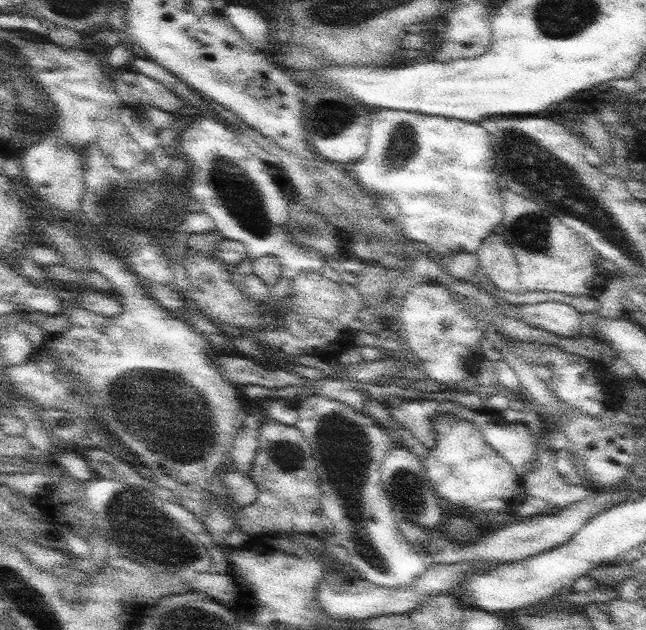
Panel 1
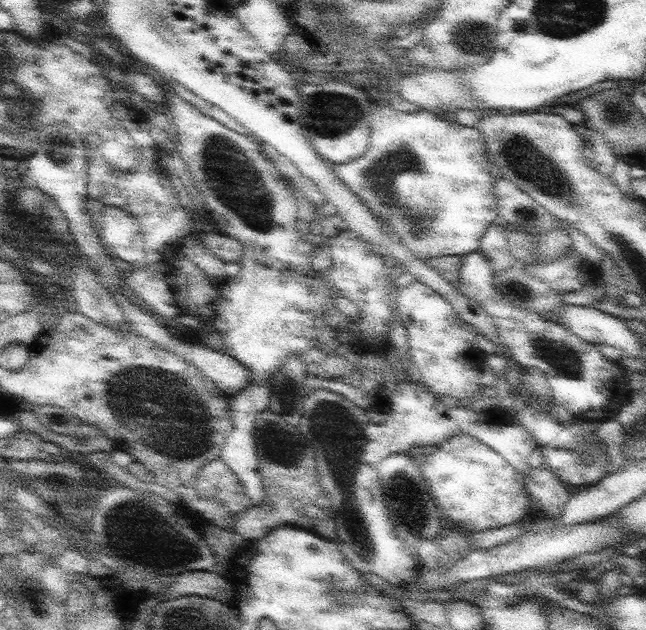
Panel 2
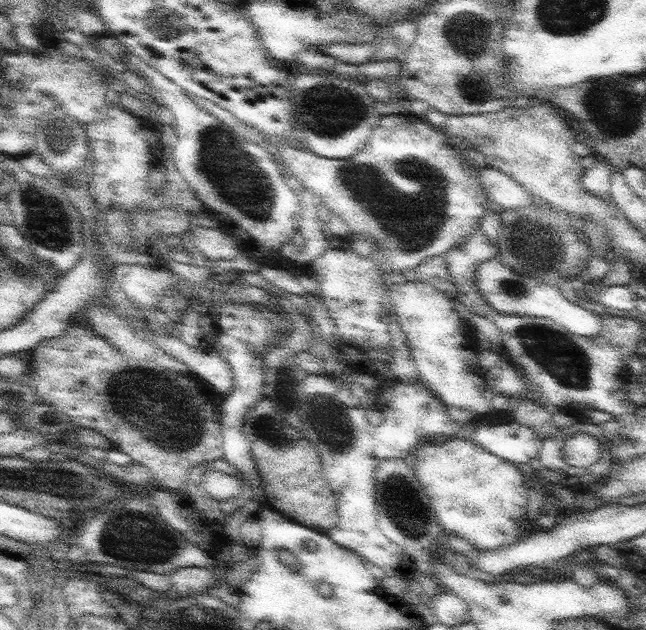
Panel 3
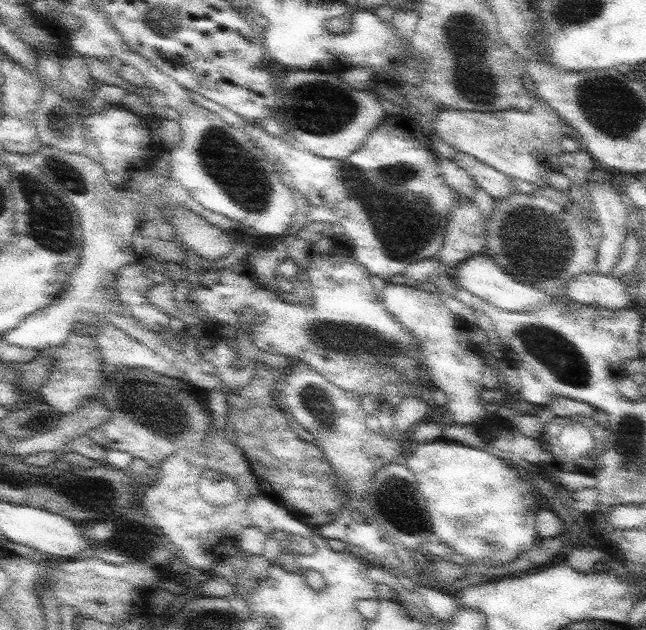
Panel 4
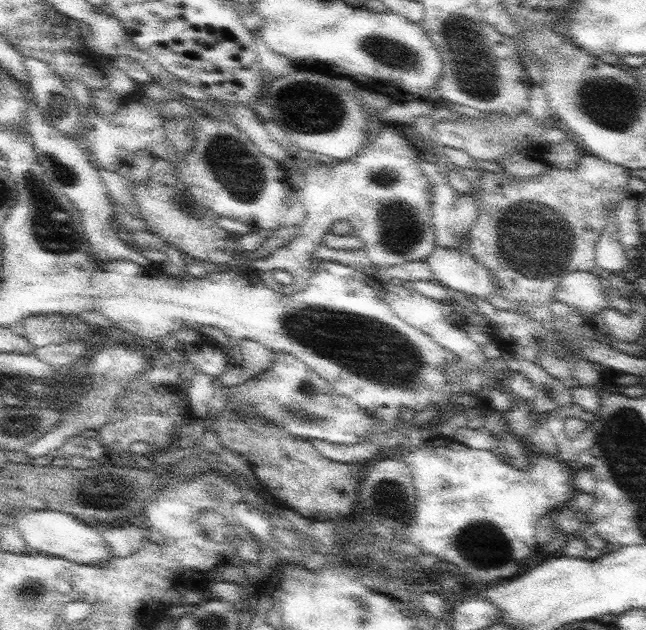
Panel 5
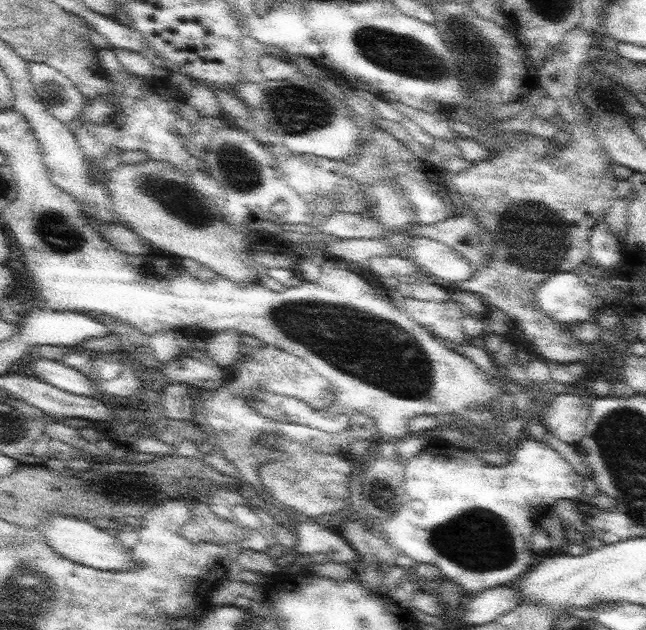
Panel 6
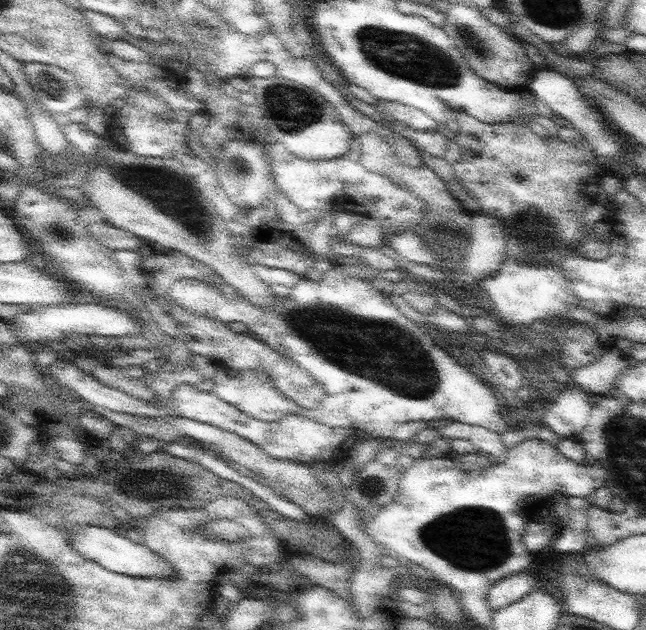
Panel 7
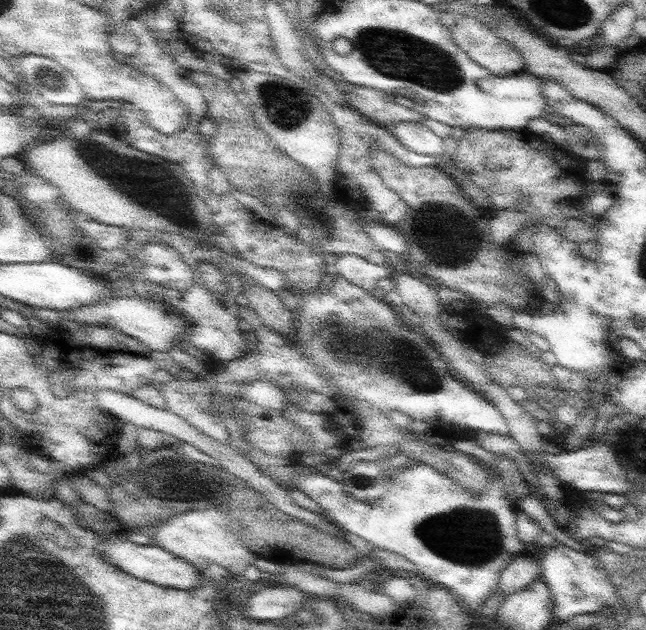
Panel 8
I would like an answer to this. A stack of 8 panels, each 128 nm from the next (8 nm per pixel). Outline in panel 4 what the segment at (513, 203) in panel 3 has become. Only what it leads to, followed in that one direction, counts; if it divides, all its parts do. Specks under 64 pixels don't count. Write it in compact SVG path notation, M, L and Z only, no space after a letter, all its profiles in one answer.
M458 152L452 159L456 161L492 198L508 198L514 192L518 192L516 184L511 176L496 170L493 166L470 156L469 154Z

